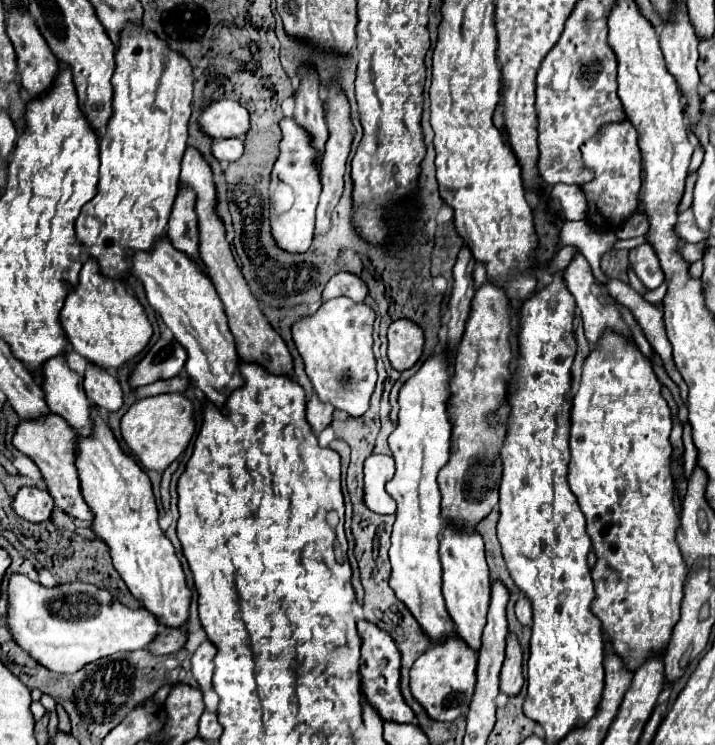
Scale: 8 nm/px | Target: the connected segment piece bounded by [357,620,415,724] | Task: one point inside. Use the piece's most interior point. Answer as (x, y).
(380, 662)

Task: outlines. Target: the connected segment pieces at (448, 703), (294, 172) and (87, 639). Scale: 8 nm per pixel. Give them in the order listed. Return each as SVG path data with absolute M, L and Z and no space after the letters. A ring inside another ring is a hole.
M453 636L445 644L433 644L421 658L415 660L409 672L409 690L413 698L425 708L427 716L437 722L453 722L469 708L475 684L477 652L465 648L465 642Z
M283 118L281 130L283 130L281 154L271 172L271 186L275 186L277 182L287 184L293 190L295 202L293 202L291 210L287 210L281 216L275 216L275 210L271 210L271 236L281 250L297 254L297 252L307 252L311 248L313 226L315 226L315 208L317 208L317 200L319 200L319 192L321 192L321 182L319 182L317 164L313 164L313 146L309 144L309 134L303 132L303 128L297 126L293 118Z
M13 574L9 578L7 594L5 628L11 638L35 662L57 674L73 674L89 662L101 660L115 652L133 652L147 646L147 650L155 656L173 654L187 642L185 630L159 628L157 620L153 620L153 616L149 616L143 608L125 608L107 590L87 582L45 588L39 582L29 580L25 574ZM153 636L157 638L153 640Z

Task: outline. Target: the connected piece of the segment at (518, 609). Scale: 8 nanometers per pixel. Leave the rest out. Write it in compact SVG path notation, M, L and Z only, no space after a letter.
M521 594L521 598L519 598L517 604L515 604L515 614L517 614L517 620L519 620L523 626L525 626L525 624L531 624L533 612L531 612L531 602L529 602L527 596Z

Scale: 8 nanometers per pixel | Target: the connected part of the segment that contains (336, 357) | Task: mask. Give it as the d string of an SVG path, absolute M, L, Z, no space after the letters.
M341 272L333 276L333 280L329 280L329 284L325 286L321 296L321 302L325 304L321 304L317 314L307 316L293 326L293 340L297 344L299 354L303 356L305 372L313 382L317 396L325 402L331 402L337 410L343 410L353 418L363 416L367 412L369 398L377 382L371 338L375 312L367 304L363 304L365 296L367 296L365 282L359 276Z

